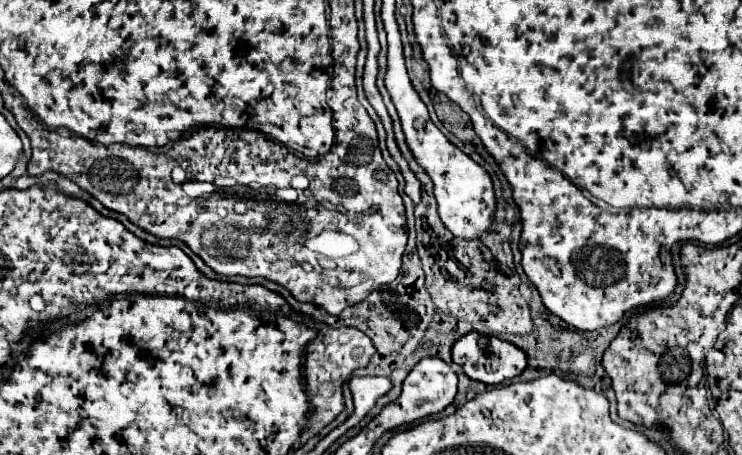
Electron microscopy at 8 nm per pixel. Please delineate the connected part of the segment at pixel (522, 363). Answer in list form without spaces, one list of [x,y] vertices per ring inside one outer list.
[[[469,332],[469,334],[461,336],[453,344],[451,356],[453,356],[453,362],[459,364],[469,378],[485,382],[485,384],[499,384],[499,382],[503,382],[507,378],[519,376],[527,366],[527,356],[515,344],[499,340],[495,336],[479,334],[479,332]]]

